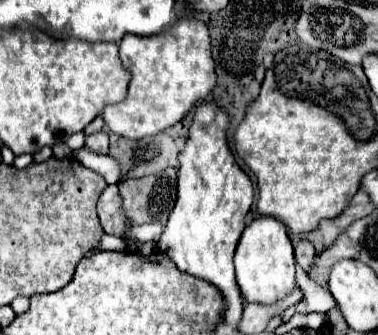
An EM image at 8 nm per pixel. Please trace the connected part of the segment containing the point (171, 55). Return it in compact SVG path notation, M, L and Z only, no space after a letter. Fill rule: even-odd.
M188 17L176 21L174 29L158 33L158 37L124 37L120 43L120 61L124 69L132 75L128 85L128 97L120 103L106 105L102 111L102 119L112 133L126 139L144 139L176 125L198 101L202 101L212 91L216 83L208 27L202 21Z

